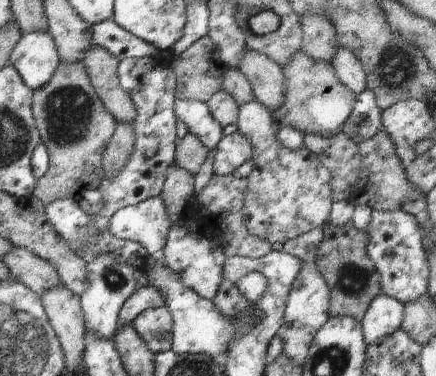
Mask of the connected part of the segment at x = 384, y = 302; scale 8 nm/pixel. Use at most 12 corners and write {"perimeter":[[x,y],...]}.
{"perimeter":[[374,297],[360,322],[366,344],[401,328],[403,304]]}

